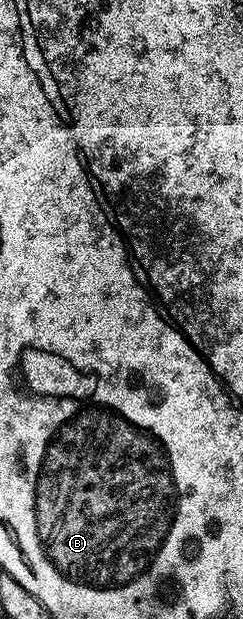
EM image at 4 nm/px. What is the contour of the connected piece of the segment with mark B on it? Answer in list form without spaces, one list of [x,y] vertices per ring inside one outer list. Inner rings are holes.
[[[81,398],[77,406],[69,406],[65,414],[61,414],[61,422],[53,426],[53,434],[45,438],[45,450],[41,450],[41,458],[37,458],[37,474],[33,474],[33,534],[37,534],[37,546],[41,546],[41,558],[65,578],[65,582],[73,582],[73,586],[81,586],[81,590],[97,590],[97,594],[109,594],[109,590],[129,590],[129,586],[137,586],[141,578],[149,578],[149,570],[157,566],[157,558],[161,558],[161,550],[165,550],[165,542],[169,542],[169,534],[173,534],[173,526],[177,526],[177,514],[181,514],[181,482],[177,482],[177,470],[173,470],[173,454],[169,454],[169,446],[165,446],[165,438],[157,434],[157,430],[149,430],[149,426],[141,426],[141,422],[133,422],[125,410],[117,410],[117,406],[109,406],[109,402],[97,402],[97,398]]]

